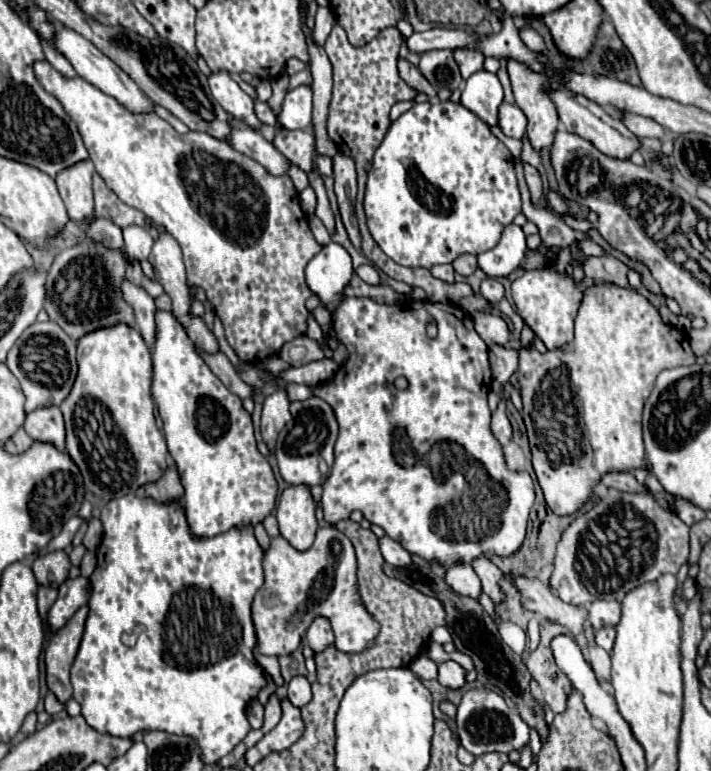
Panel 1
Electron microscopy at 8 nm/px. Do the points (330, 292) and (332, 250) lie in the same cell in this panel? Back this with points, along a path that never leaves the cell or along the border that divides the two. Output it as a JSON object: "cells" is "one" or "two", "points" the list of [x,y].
{"cells":"one","points":[[329,271]]}

